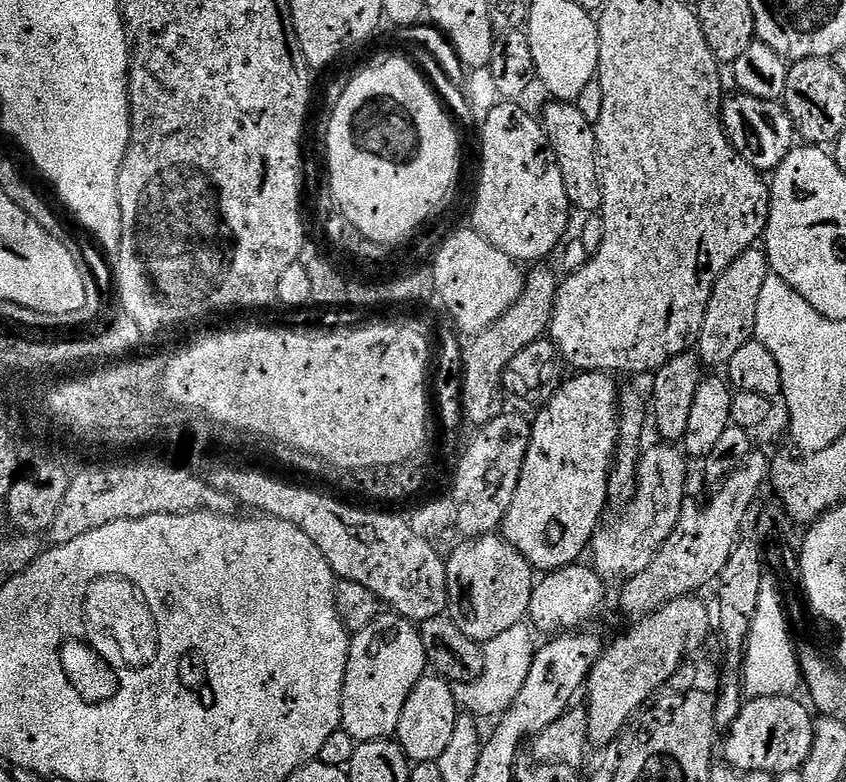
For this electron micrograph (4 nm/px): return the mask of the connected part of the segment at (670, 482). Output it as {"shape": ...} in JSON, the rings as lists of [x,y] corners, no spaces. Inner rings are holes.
{"shape":[[[657,442],[653,448],[645,447],[640,458],[640,474],[636,481],[636,498],[619,513],[620,521],[613,526],[612,532],[597,531],[592,537],[590,545],[591,563],[601,580],[611,582],[620,580],[627,582],[634,579],[658,554],[658,550],[670,538],[672,531],[678,526],[680,515],[684,513],[686,501],[684,501],[684,487],[688,484],[688,464],[685,453],[679,447],[667,442]]]}

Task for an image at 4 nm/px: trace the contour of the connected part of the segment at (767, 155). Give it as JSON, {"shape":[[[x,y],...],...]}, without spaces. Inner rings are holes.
{"shape":[[[733,92],[721,103],[721,120],[728,140],[739,156],[746,158],[759,172],[772,172],[796,146],[792,116],[779,101],[760,99],[754,95]]]}

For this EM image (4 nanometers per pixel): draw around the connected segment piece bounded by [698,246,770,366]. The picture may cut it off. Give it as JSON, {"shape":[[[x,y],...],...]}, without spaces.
{"shape":[[[763,247],[747,248],[716,280],[706,306],[706,318],[702,322],[698,355],[705,365],[720,364],[727,366],[734,354],[749,340],[753,339],[756,327],[754,317],[758,314],[758,297],[762,295],[762,285],[770,274],[768,255]]]}

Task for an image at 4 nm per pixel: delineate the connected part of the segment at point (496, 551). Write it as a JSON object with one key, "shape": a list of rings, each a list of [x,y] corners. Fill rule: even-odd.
{"shape":[[[503,535],[465,539],[447,557],[450,615],[464,634],[477,642],[498,638],[528,616],[534,587],[534,569]]]}

